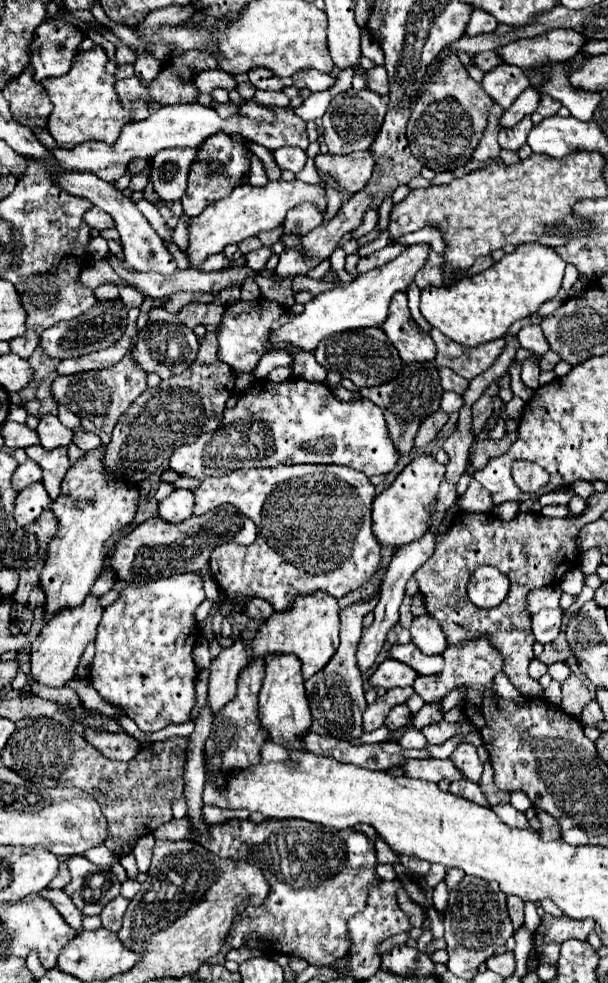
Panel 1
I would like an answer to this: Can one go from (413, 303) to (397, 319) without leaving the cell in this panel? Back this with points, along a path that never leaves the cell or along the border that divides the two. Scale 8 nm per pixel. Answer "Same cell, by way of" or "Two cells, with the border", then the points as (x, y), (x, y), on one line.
Two cells, with the border (406, 291), (412, 318), (414, 318), (414, 321), (423, 332), (430, 333)

